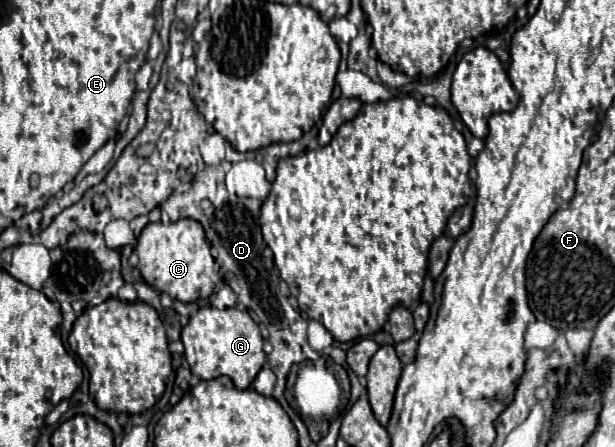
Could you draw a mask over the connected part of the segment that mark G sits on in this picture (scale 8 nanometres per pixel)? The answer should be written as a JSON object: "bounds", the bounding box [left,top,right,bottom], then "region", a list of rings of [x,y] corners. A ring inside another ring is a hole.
{"bounds":[182,307,266,389],"region":[[[200,307],[196,315],[190,317],[188,325],[182,327],[182,343],[184,355],[190,365],[190,371],[200,379],[214,379],[226,375],[238,389],[248,389],[262,365],[266,363],[264,339],[248,315],[248,311],[240,311],[238,307],[216,309],[216,307]]]}

